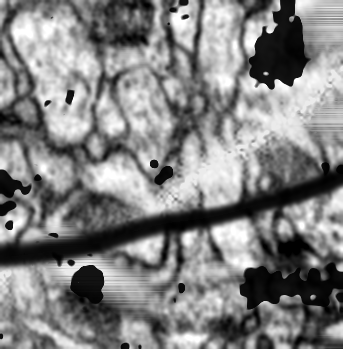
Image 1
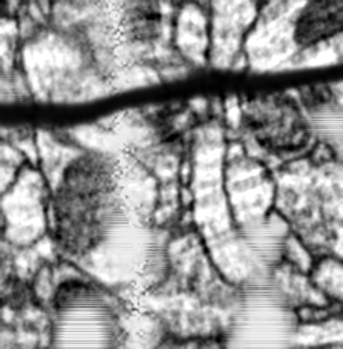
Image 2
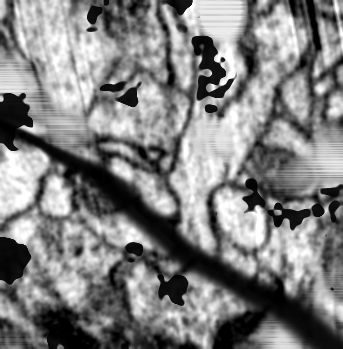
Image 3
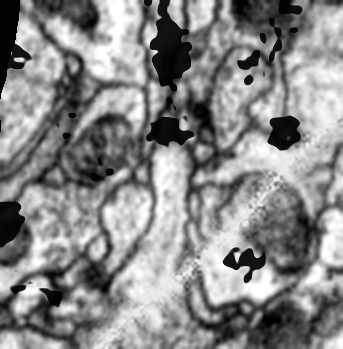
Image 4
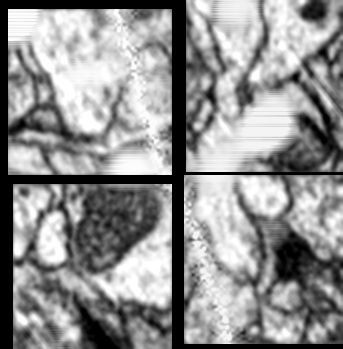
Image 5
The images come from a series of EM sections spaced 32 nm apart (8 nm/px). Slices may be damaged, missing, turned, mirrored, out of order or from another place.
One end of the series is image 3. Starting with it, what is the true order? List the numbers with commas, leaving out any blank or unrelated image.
3, 5, 1, 4, 2

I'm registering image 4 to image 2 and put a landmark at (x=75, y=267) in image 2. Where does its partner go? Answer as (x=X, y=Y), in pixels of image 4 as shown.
(x=289, y=289)

